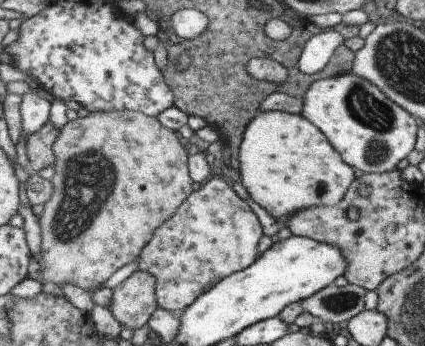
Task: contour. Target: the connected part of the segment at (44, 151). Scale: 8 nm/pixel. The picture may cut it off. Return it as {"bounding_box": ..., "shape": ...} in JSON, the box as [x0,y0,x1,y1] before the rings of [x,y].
{"bounding_box":[25,121,62,172],"shape":[[[49,121],[41,131],[27,137],[25,151],[32,168],[37,172],[49,165],[56,165],[54,145],[62,129],[56,129]]]}

